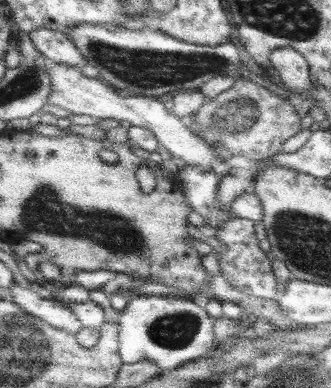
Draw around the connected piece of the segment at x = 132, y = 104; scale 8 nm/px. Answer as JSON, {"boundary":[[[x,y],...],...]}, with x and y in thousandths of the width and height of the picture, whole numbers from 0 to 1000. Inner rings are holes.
{"boundary":[[[163,165],[157,175],[139,180],[145,204],[151,204],[151,240],[139,253],[145,271],[169,271],[181,281],[199,281],[215,296],[266,296],[284,307],[344,307],[344,312],[387,312],[396,325],[429,327],[441,338],[459,340],[471,356],[474,374],[492,379],[517,402],[517,407],[538,407],[556,415],[562,428],[610,428],[640,438],[674,438],[686,430],[683,412],[665,412],[653,399],[653,389],[640,389],[634,371],[622,369],[604,351],[586,348],[580,332],[553,309],[526,302],[505,281],[495,278],[492,265],[474,260],[459,247],[417,247],[393,245],[366,250],[350,240],[338,222],[326,219],[302,201],[272,201],[254,196],[242,173],[193,170],[193,165]]]}

